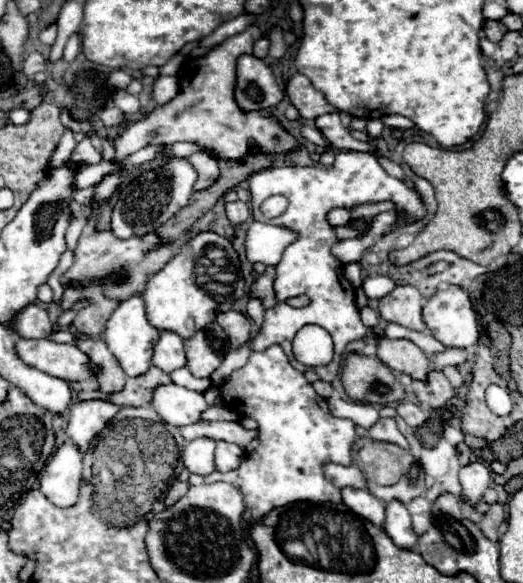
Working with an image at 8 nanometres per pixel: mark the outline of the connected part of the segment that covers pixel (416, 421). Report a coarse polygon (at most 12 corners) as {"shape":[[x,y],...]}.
{"shape":[[401,402],[397,414],[411,428],[423,426],[427,414],[417,404]]}

